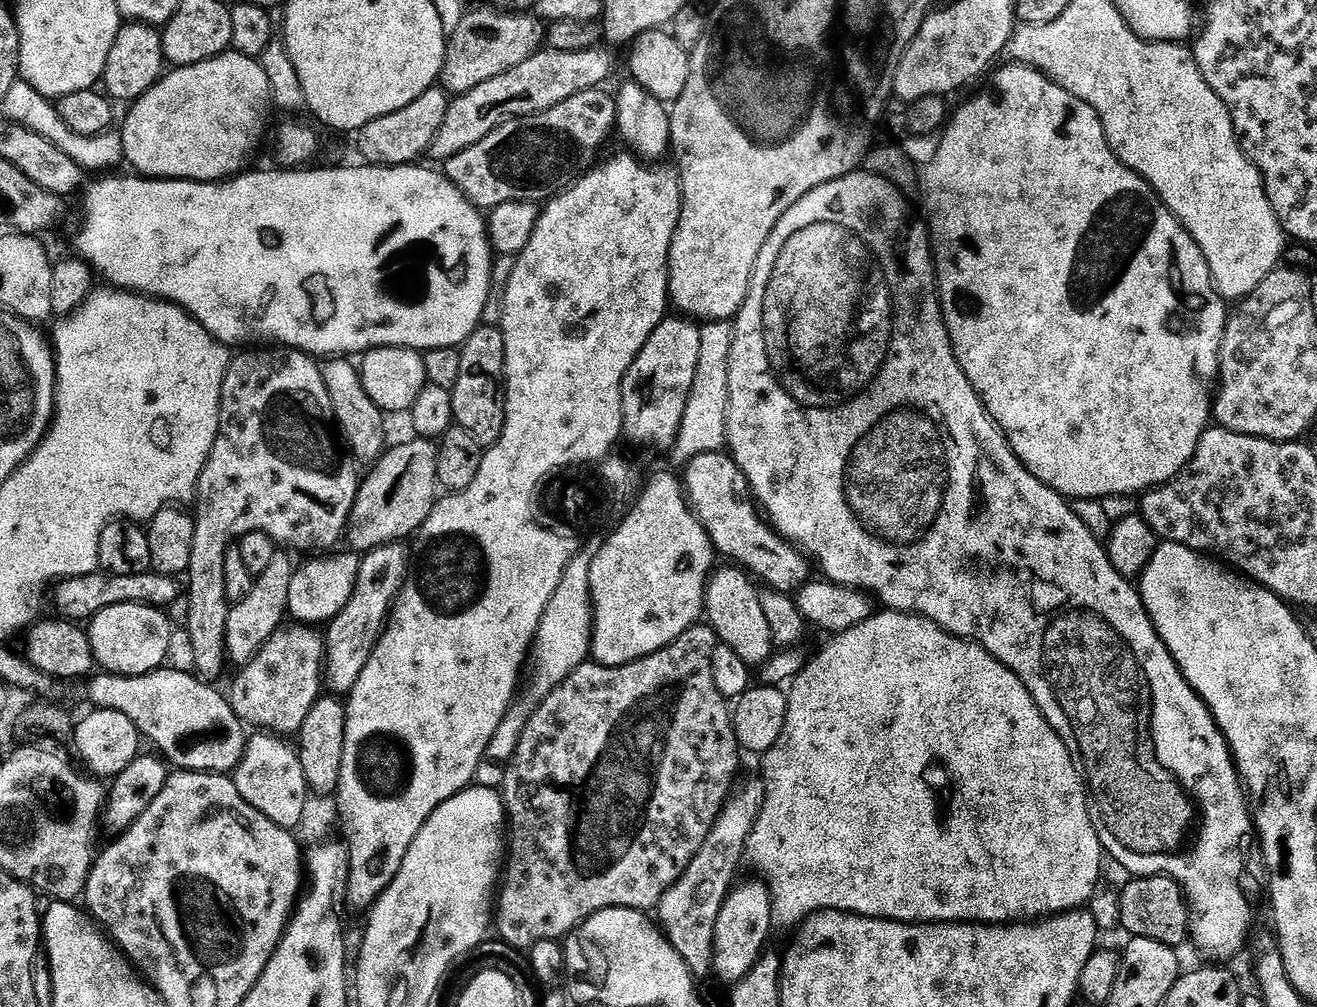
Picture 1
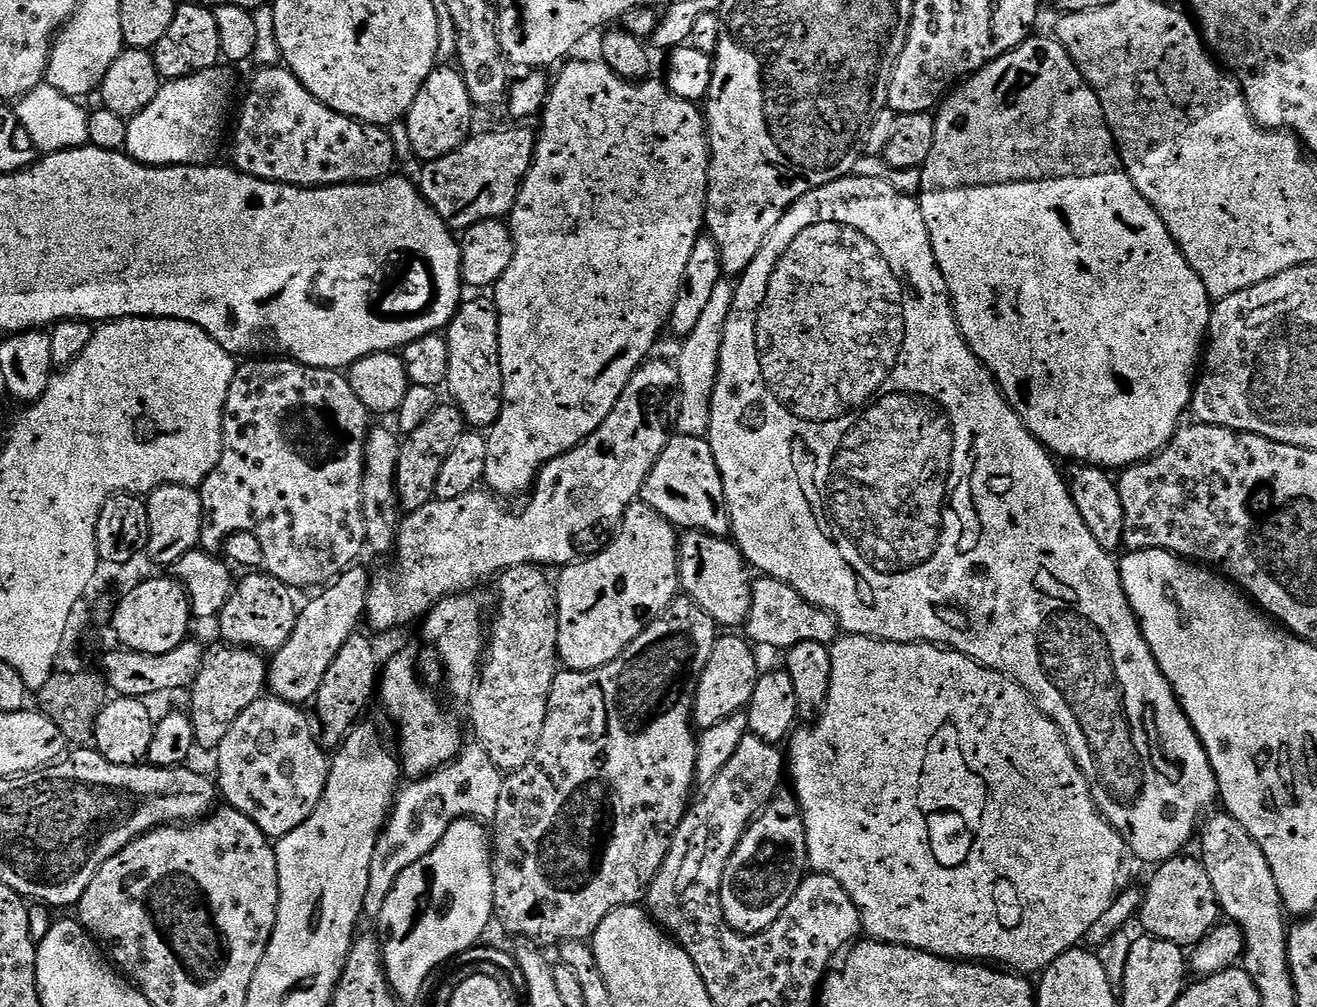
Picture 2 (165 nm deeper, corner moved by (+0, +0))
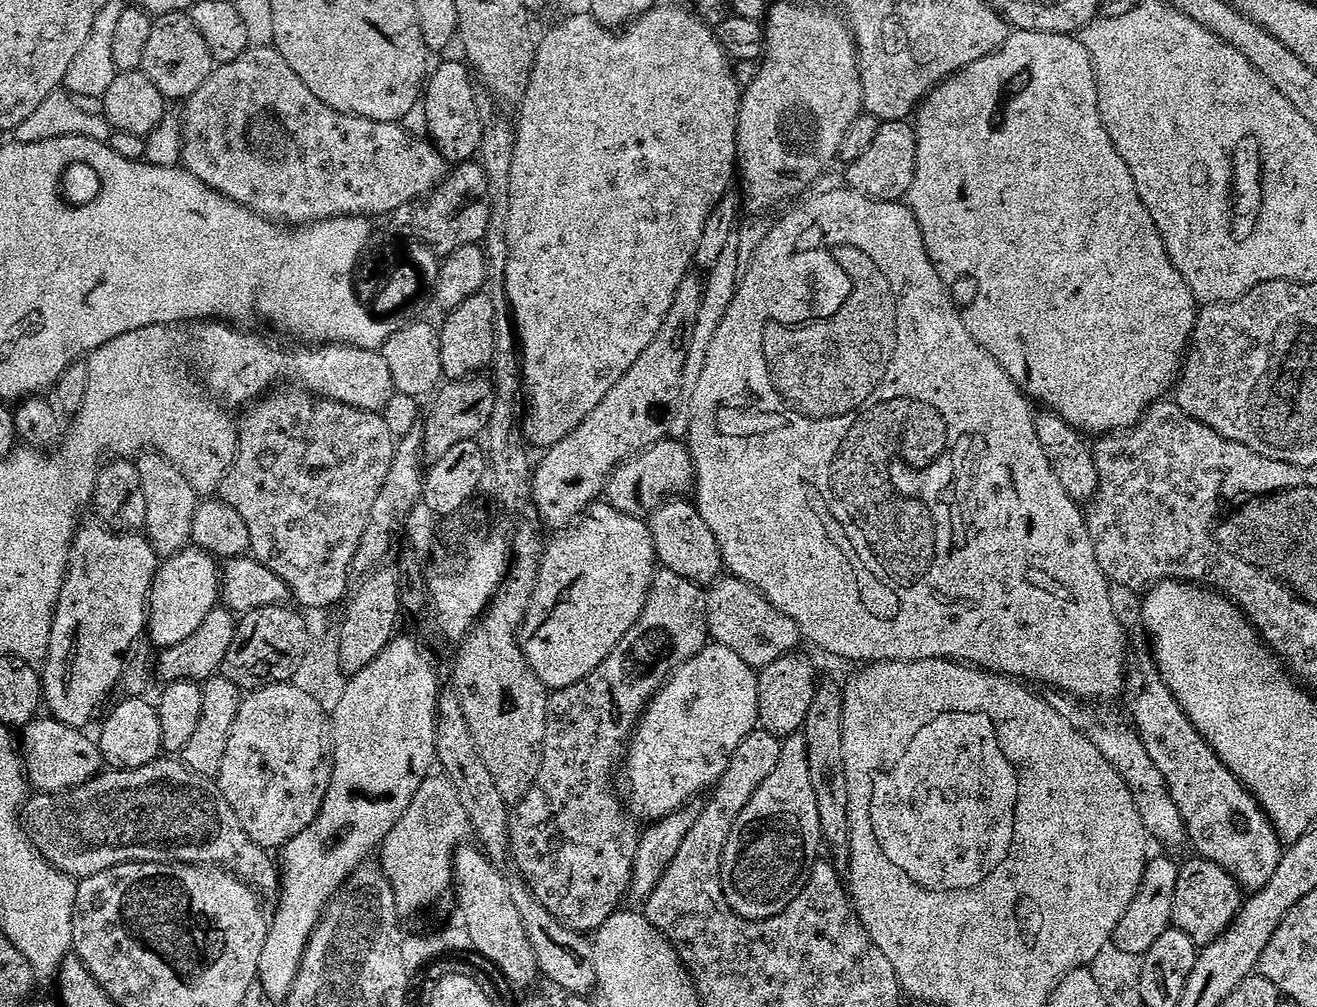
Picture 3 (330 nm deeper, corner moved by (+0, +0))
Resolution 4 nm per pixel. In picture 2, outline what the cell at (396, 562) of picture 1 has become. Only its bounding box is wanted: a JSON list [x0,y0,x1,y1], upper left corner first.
[364,358,679,632]

